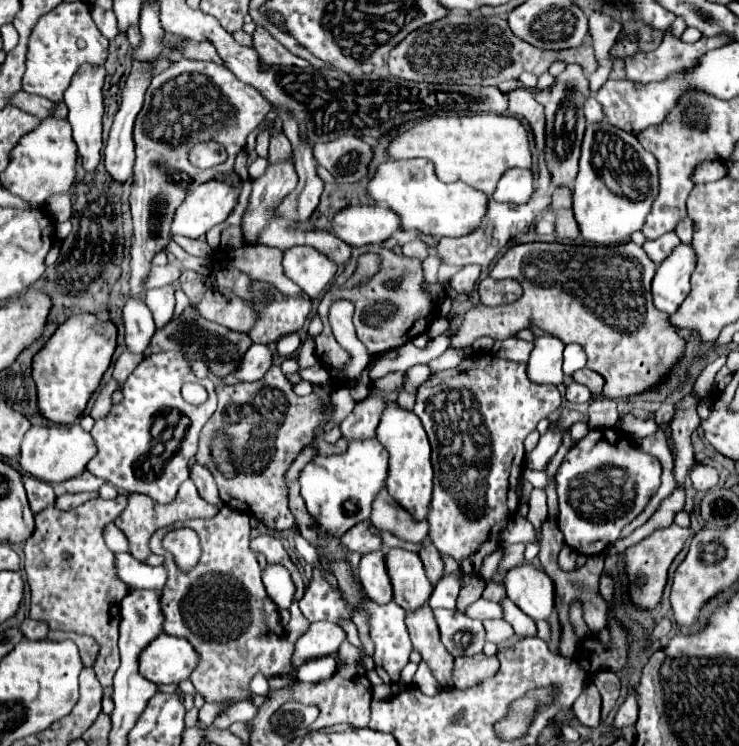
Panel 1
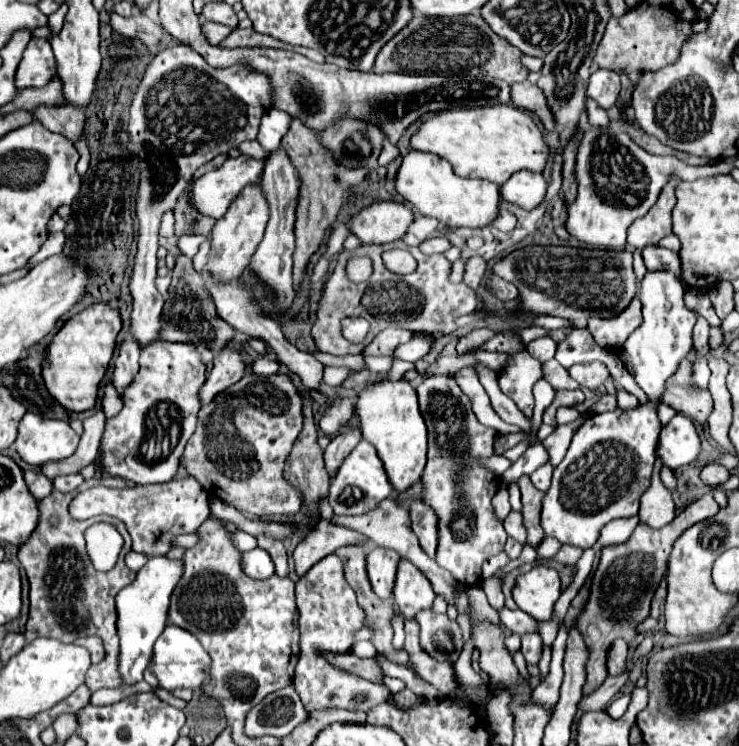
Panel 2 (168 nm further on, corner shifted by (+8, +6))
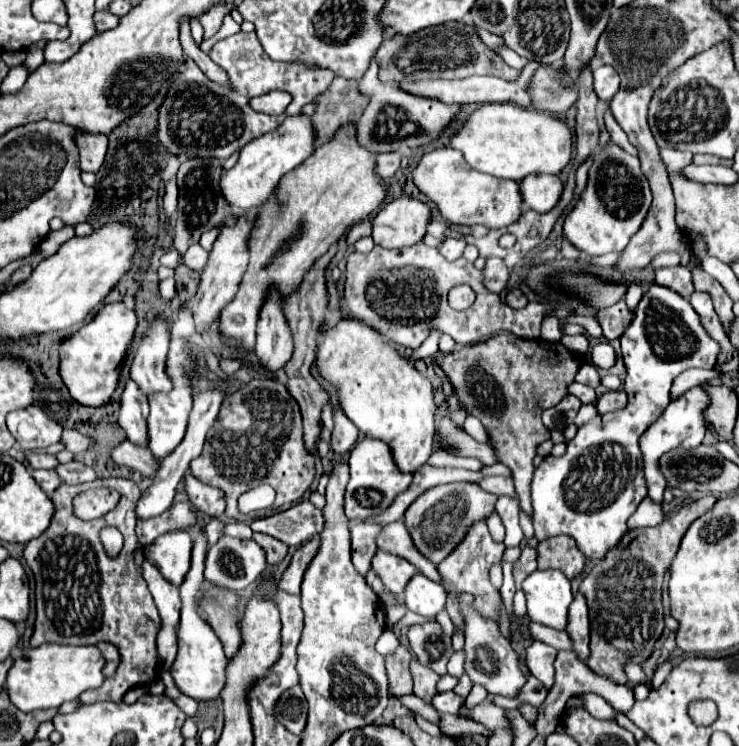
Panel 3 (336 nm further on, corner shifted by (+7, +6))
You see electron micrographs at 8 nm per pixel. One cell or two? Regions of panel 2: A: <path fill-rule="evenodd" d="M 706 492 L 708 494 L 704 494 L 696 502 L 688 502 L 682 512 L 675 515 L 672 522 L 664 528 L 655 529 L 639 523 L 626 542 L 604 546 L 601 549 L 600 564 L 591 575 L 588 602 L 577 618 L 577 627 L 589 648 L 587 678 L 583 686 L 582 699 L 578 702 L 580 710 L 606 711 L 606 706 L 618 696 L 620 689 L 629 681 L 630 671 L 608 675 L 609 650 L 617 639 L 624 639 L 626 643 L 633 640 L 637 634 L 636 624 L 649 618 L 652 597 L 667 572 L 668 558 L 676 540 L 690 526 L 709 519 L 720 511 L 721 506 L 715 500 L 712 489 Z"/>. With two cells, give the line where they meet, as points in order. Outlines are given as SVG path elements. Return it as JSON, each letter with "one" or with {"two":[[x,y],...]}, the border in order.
{"A":{"two":[[609,675],[594,691],[583,695]]}}

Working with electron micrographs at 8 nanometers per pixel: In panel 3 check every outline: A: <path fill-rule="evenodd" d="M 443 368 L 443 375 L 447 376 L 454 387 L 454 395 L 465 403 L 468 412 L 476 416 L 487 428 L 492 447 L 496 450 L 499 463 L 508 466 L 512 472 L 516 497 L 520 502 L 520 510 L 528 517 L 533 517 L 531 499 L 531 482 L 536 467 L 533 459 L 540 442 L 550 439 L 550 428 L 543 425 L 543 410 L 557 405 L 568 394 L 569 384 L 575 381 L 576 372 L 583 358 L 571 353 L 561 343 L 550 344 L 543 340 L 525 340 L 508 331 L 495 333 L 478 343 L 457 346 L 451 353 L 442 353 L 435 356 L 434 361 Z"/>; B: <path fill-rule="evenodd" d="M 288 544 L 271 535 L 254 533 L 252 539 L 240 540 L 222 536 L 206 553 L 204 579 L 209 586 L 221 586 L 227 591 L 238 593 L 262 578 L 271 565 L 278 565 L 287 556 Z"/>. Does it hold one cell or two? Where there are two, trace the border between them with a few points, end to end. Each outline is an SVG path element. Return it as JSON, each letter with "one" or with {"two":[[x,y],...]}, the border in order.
{"A":"one","B":{"two":[[251,539],[263,550],[266,562],[269,565]]}}

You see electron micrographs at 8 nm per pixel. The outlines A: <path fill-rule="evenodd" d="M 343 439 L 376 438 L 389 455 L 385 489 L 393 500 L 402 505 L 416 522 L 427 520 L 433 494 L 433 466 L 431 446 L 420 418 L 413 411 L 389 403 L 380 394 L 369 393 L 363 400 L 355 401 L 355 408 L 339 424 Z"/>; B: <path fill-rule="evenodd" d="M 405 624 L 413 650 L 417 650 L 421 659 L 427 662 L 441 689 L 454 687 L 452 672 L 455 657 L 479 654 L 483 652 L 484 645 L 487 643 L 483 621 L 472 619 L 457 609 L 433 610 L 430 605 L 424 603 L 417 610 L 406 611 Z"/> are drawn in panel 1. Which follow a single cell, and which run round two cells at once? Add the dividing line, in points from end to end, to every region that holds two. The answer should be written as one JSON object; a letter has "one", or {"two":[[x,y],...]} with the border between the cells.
{"A":{"two":[[389,403],[381,414],[381,418],[376,426],[375,437]]},"B":{"two":[[433,610],[441,643],[455,656]]}}

